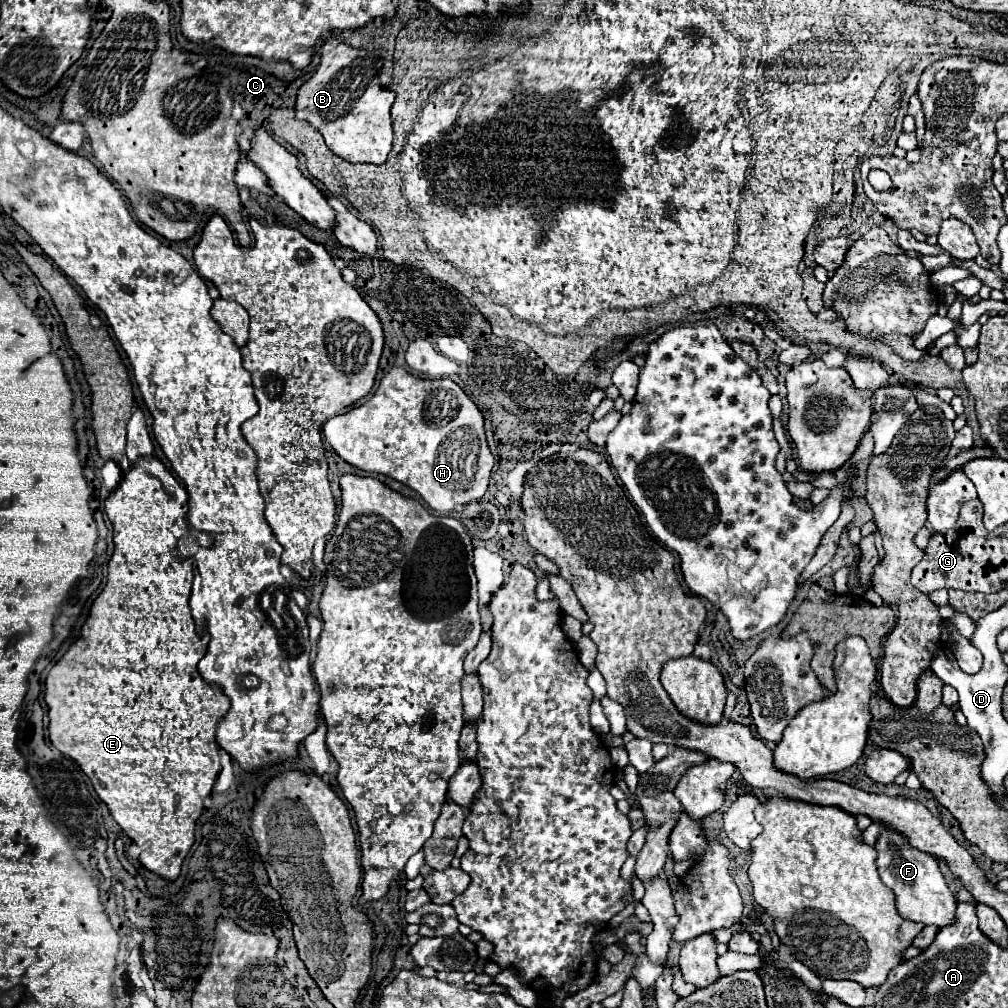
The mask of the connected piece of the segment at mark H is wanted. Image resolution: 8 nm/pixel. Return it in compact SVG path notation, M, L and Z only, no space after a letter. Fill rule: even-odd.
M394 366L368 402L330 418L322 432L344 462L402 482L440 514L480 500L488 490L494 456L486 444L484 416L450 378L416 378Z

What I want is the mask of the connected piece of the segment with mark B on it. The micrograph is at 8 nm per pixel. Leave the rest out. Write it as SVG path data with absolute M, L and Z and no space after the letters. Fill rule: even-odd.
M330 40L322 46L322 62L314 76L298 90L296 98L296 118L308 120L322 136L326 146L340 158L348 162L368 162L368 164L384 164L386 156L392 150L392 120L390 108L394 104L396 94L386 90L378 82L378 74L382 68L382 60L370 50L356 50L344 42Z

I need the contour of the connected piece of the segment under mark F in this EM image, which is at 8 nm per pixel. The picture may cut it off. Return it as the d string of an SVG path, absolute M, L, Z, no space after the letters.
M884 826L880 840L876 844L876 852L878 852L876 864L878 864L880 880L894 892L896 906L902 918L922 924L934 924L938 928L954 924L956 896L948 890L946 880L938 868L938 860L934 856L912 848L904 836Z

